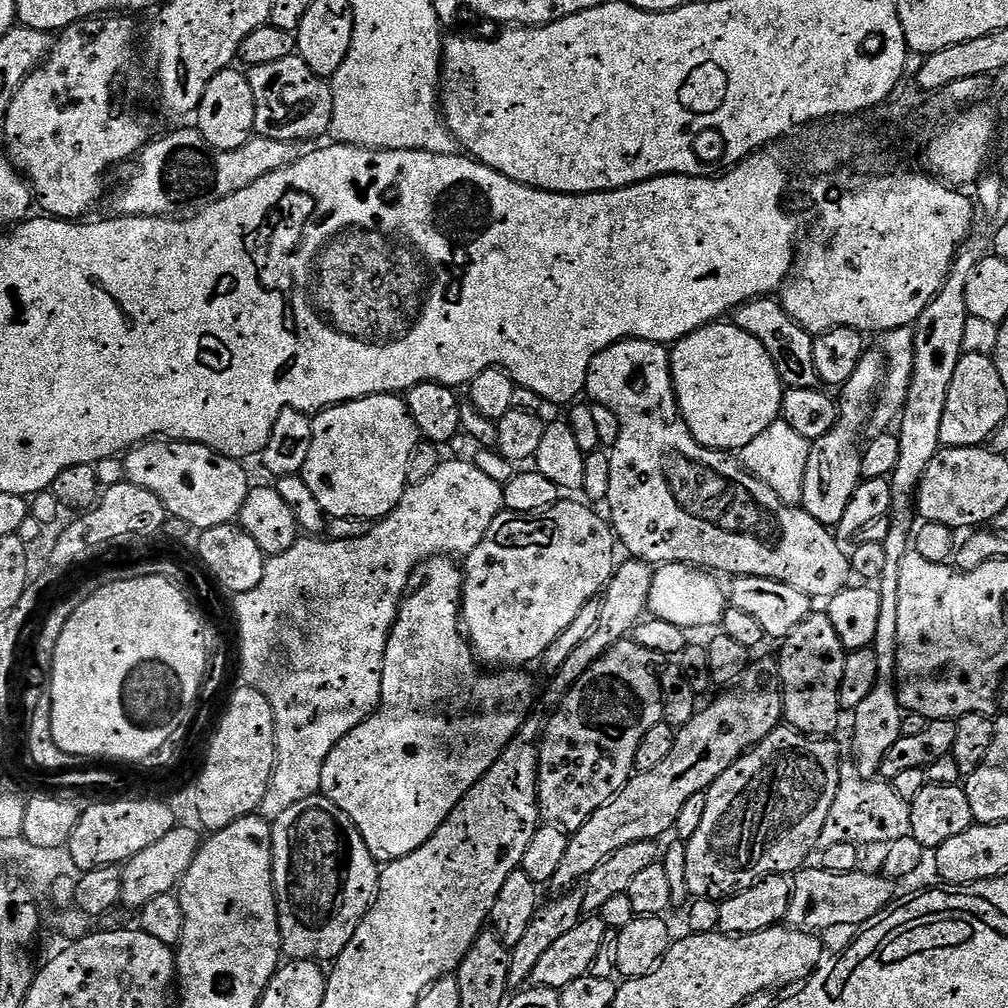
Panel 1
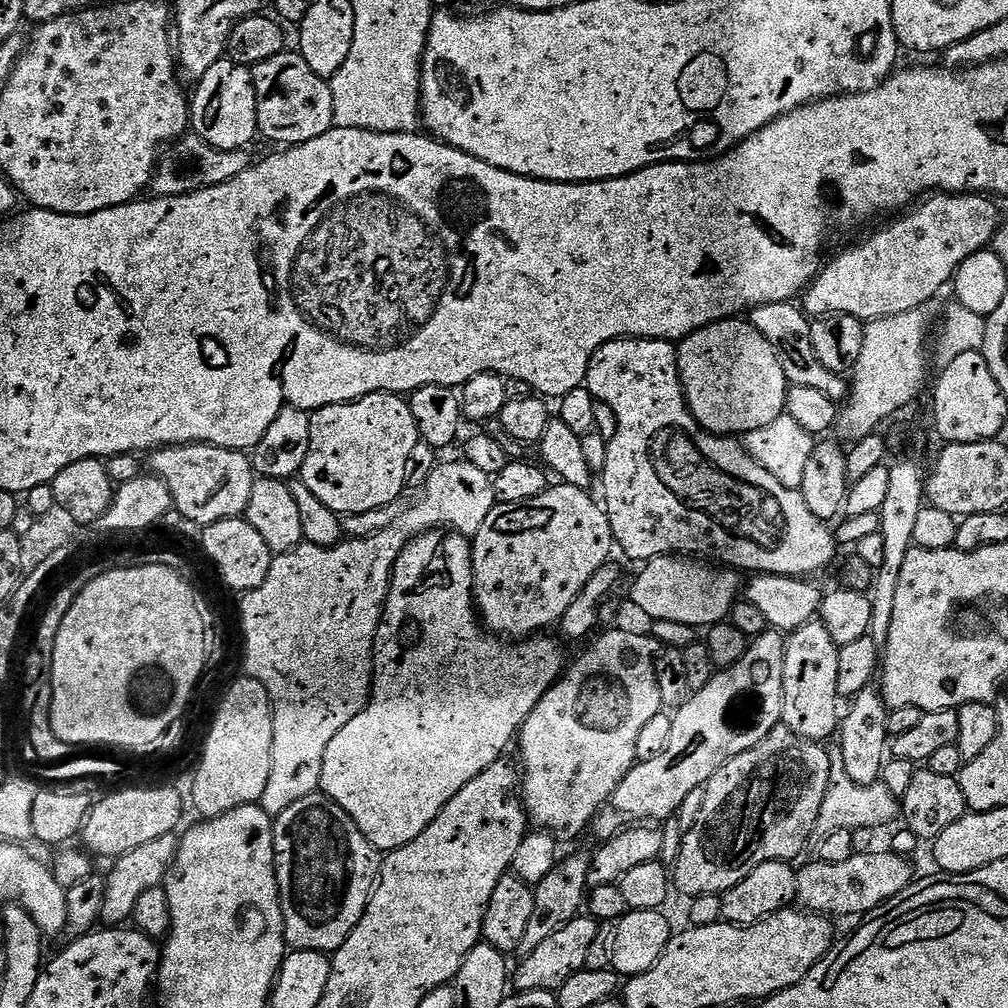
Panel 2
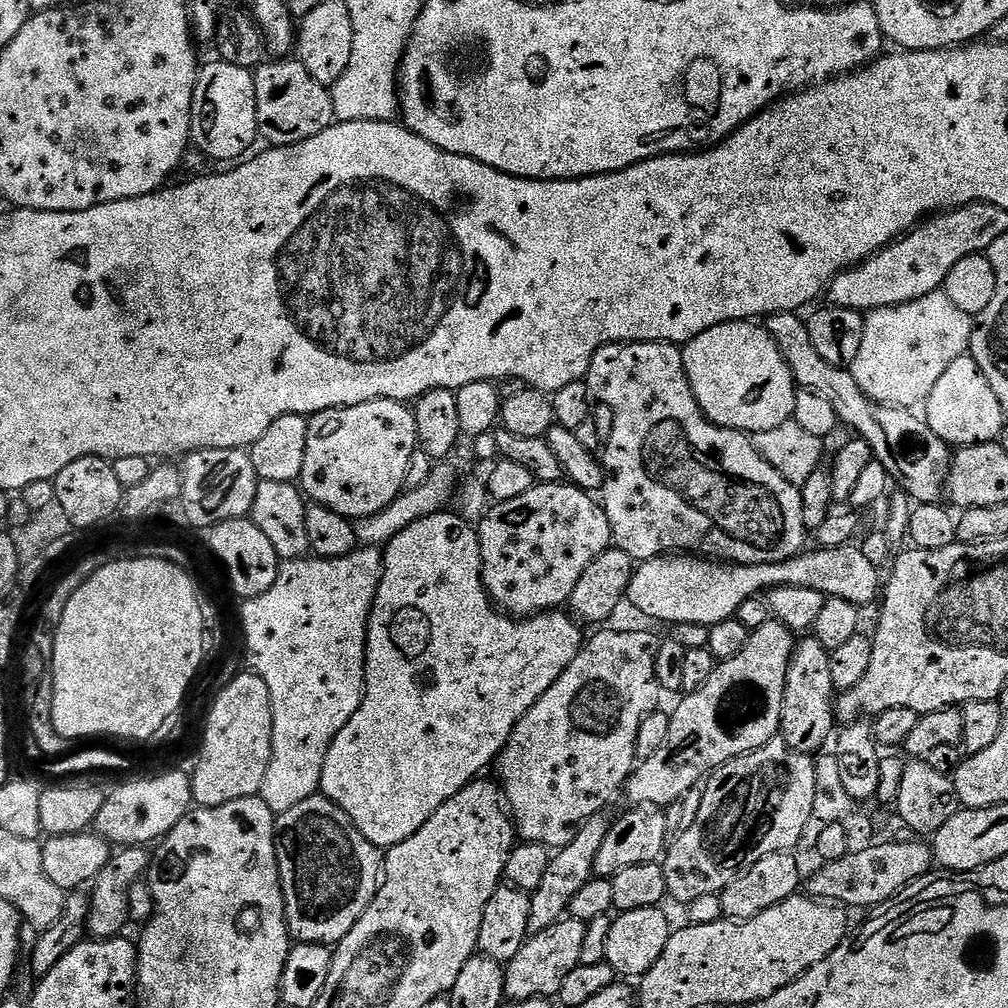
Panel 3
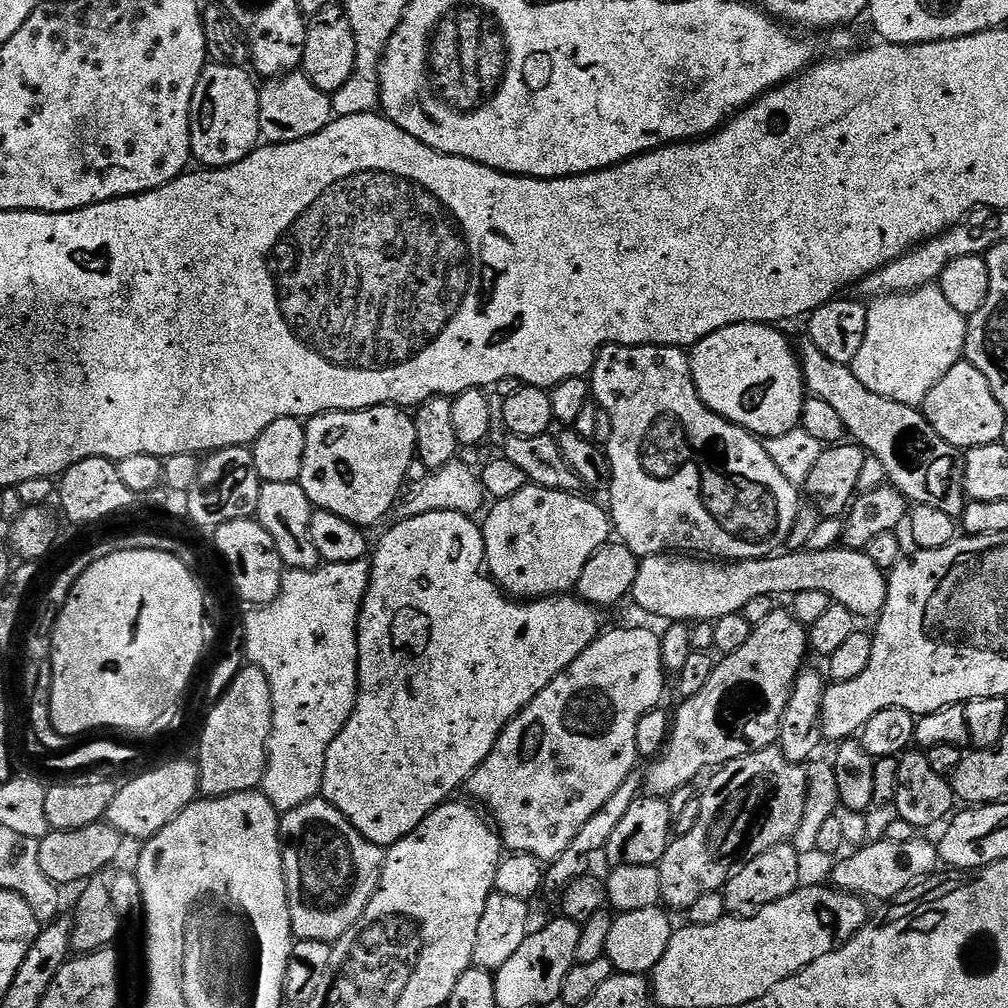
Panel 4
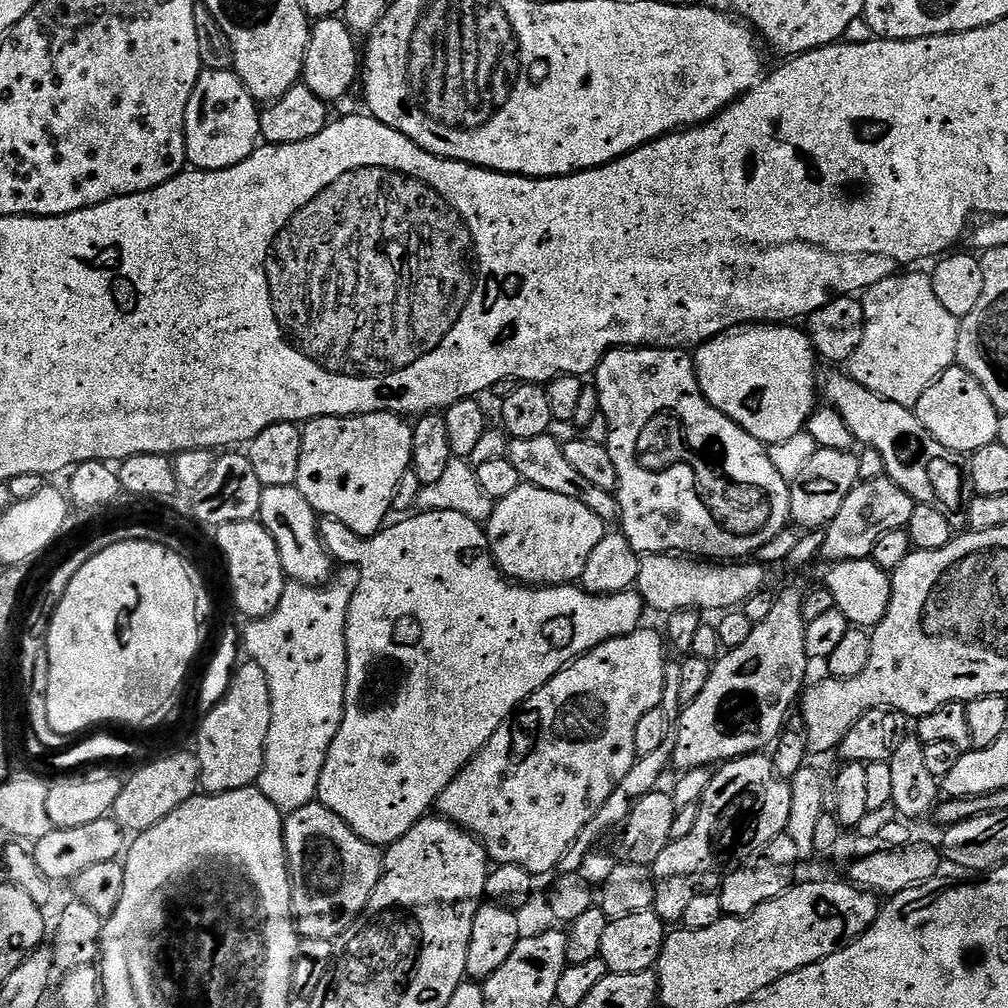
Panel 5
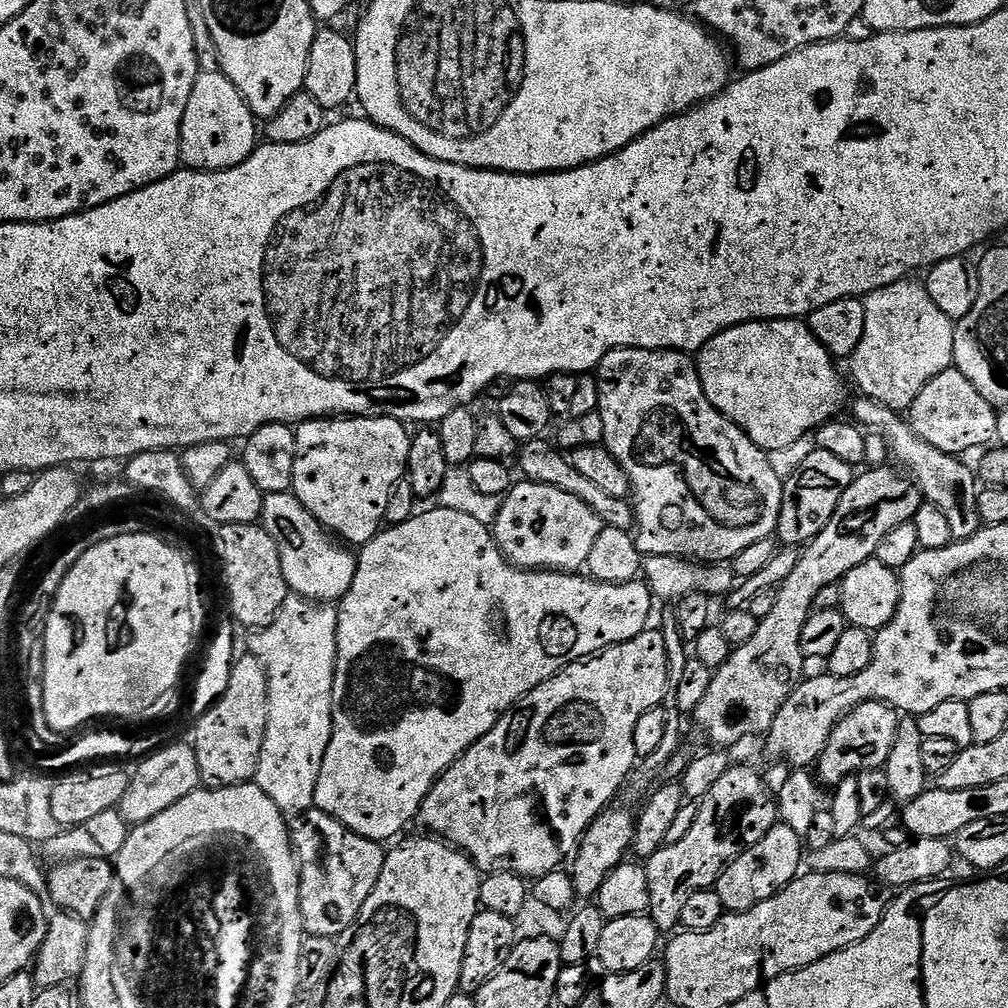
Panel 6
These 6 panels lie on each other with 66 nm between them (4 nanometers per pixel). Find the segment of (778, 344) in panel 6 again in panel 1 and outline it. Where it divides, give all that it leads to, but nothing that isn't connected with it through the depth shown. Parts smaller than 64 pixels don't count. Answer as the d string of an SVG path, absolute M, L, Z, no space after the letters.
M713 322L693 329L688 336L675 341L670 359L676 403L680 405L680 415L688 423L688 429L698 443L721 450L739 450L762 434L762 430L770 427L773 420L781 415L786 388L780 385L782 377L772 355L762 342L758 342L758 338L754 338L754 334L740 328L735 322Z

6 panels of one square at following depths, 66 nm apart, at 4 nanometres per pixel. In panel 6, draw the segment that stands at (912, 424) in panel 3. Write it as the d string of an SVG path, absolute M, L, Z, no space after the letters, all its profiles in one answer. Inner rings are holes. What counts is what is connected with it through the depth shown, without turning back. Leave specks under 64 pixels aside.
M860 398L856 405L851 405L855 423L860 426L868 425L873 432L880 432L888 440L888 447L897 465L903 466L910 473L920 488L920 495L927 503L936 504L946 514L950 522L953 541L965 540L974 533L979 532L982 521L979 514L978 476L963 464L960 456L951 456L938 446L930 446L913 430L911 423L899 411L888 409L876 400ZM904 418L904 420L903 420ZM900 463L900 464L899 464ZM908 468L909 469L908 469ZM912 471L912 472L911 472Z

